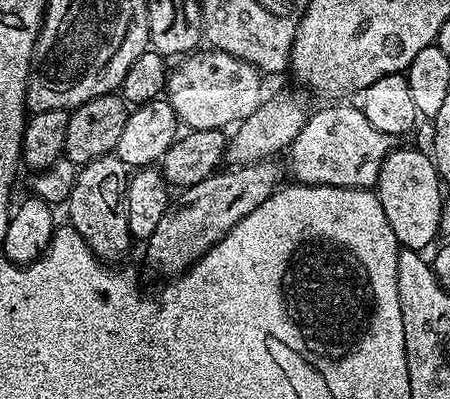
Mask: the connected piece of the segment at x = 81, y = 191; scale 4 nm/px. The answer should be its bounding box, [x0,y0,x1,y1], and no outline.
[66,153,132,263]

